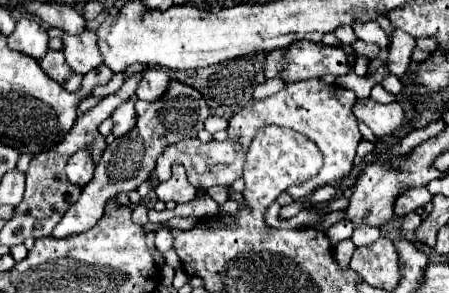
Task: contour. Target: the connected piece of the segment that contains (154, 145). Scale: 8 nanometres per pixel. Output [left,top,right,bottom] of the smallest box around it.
[51,82,211,238]

